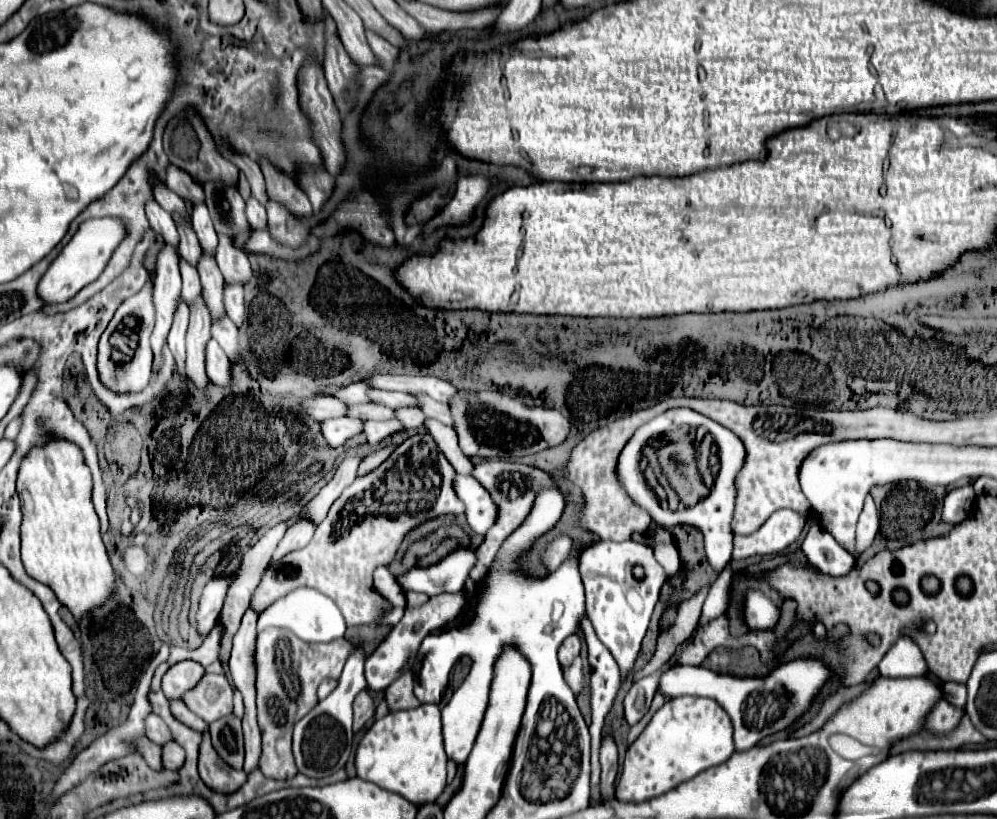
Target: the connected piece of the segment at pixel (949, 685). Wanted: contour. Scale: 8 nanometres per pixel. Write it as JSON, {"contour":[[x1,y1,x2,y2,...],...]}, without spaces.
{"contour":[[947,682,943,684,942,690,944,697,950,704,955,706,955,708,959,708,959,710,965,710,965,704,967,704,966,684]]}

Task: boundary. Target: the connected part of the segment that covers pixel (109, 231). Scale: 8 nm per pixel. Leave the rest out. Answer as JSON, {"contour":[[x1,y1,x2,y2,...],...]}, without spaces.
{"contour":[[97,218,97,220,85,220,75,236,69,240,69,244,63,246,61,254,51,262,43,278,37,286,37,296,49,306,49,304,61,304,71,300,81,288,91,284,99,278,103,268,107,266,107,260,111,258,111,252,117,248,117,244,125,236,125,226,115,218]]}

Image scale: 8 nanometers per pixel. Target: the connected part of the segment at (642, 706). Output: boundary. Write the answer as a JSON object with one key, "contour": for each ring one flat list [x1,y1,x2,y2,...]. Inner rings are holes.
{"contour":[[661,672,635,682,631,686,629,694,625,696,625,702,623,702,623,706,625,706,625,720,631,726,637,724,647,714,647,710,651,706,651,700,653,700,653,696,657,692,657,680,659,680,659,676,661,676]]}

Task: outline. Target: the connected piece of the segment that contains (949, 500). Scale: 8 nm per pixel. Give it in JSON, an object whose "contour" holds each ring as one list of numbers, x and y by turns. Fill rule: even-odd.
{"contour":[[965,484,961,488,955,488,947,494,945,504,943,504,943,520,957,524,967,518,967,512,975,500,975,490,973,484],[965,502,967,502,967,512,965,512]]}

